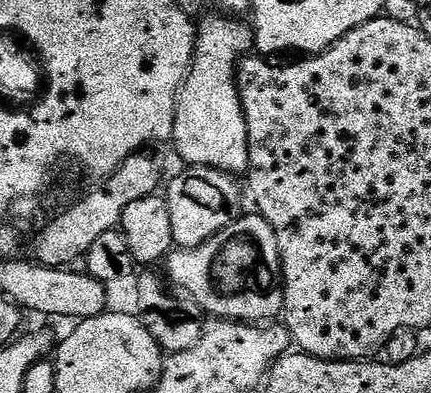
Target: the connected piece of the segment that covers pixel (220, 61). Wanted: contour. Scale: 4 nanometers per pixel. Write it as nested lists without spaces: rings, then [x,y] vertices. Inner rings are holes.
[[[218,16],[222,18],[201,19],[196,30],[196,45],[194,48],[194,63],[190,66],[190,74],[186,83],[178,91],[178,107],[174,121],[174,137],[172,146],[178,149],[180,157],[186,161],[187,167],[207,166],[213,170],[223,170],[226,174],[242,176],[249,171],[248,128],[246,114],[242,111],[242,97],[238,94],[237,72],[240,59],[251,53],[254,46],[254,32],[245,21],[234,16]]]

